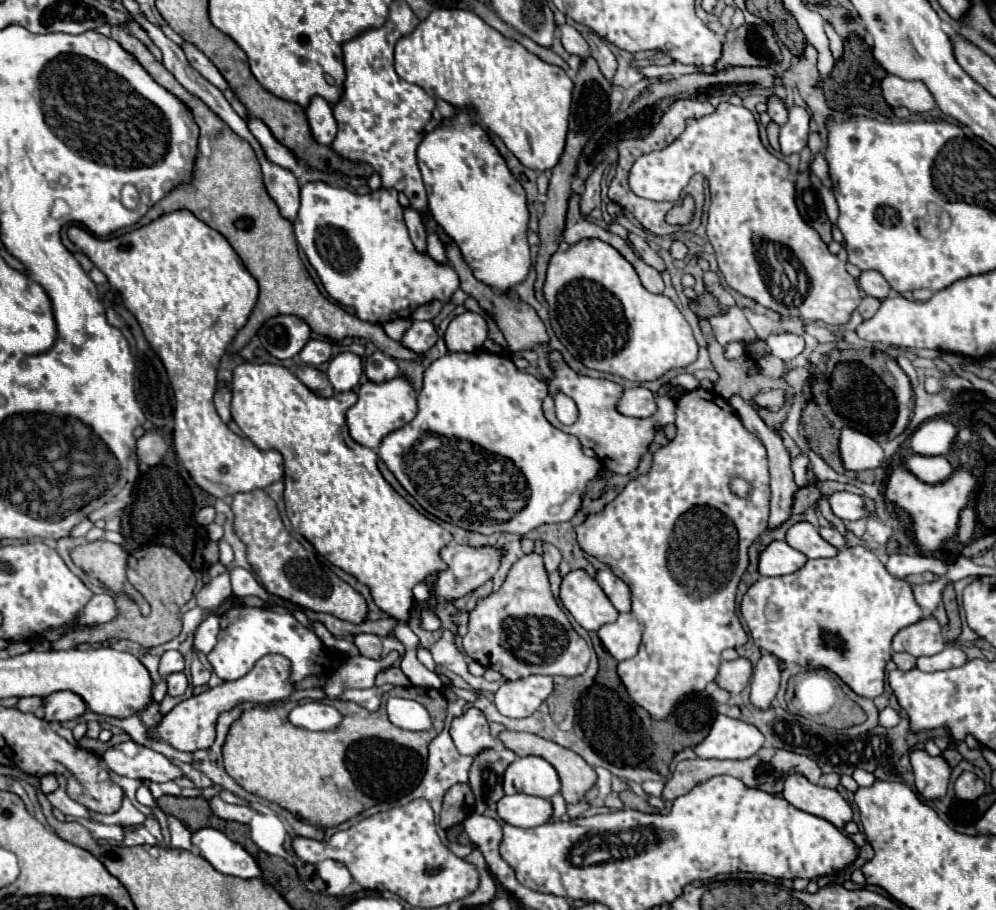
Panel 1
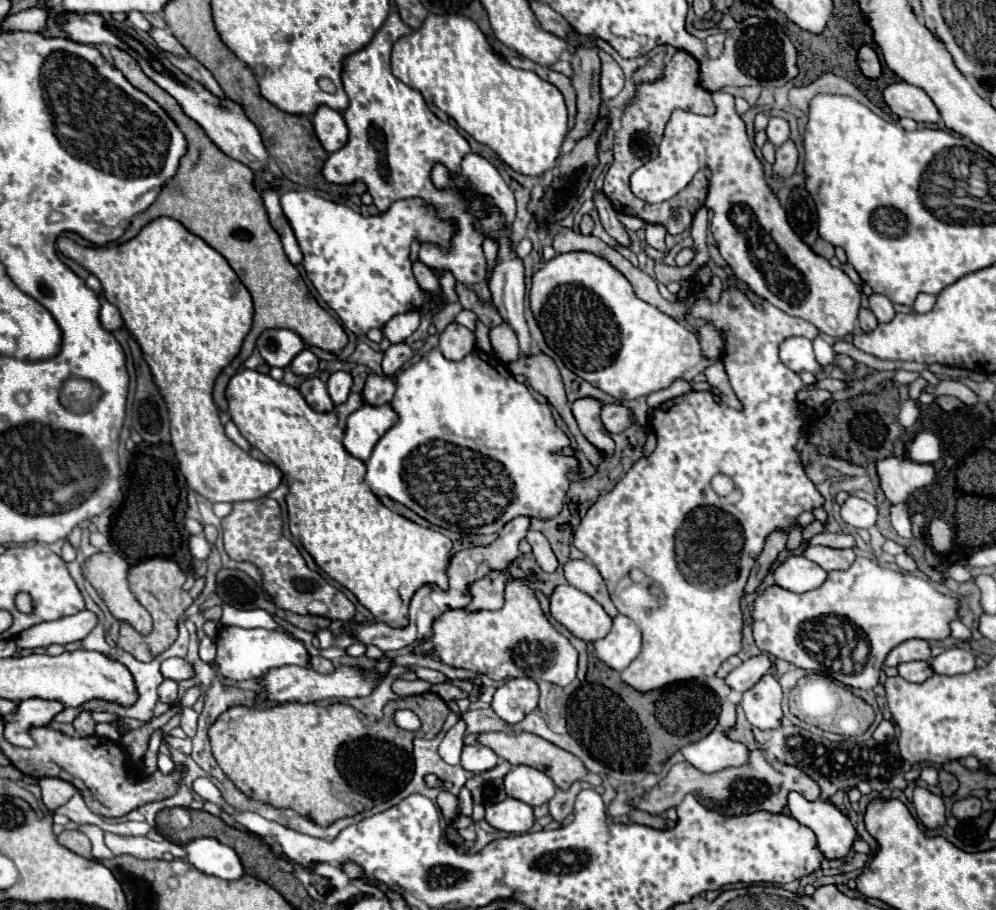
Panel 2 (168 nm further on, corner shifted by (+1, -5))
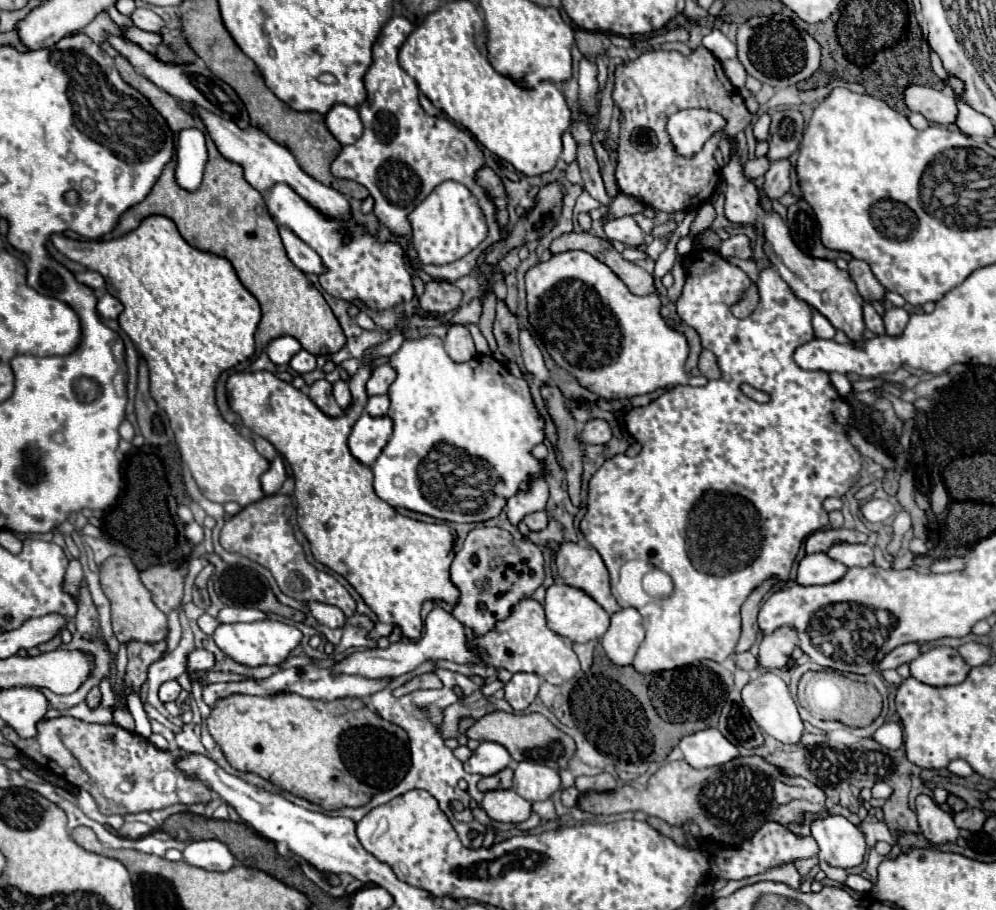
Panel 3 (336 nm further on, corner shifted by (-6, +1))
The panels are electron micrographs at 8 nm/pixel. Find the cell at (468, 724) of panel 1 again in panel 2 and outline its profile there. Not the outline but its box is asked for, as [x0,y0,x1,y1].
[460,744,498,774]

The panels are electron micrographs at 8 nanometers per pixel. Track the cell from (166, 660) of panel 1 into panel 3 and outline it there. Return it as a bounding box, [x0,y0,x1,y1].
[187,650,215,672]

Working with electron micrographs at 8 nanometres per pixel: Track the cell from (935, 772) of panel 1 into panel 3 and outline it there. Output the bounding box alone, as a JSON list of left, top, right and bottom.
[915,794,959,844]

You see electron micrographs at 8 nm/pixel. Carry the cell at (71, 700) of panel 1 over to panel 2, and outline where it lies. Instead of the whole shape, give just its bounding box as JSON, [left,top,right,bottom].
[4,698,64,748]

